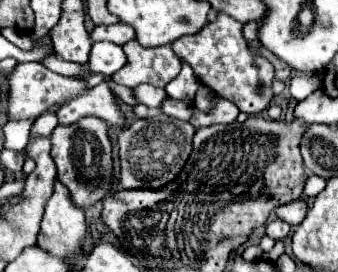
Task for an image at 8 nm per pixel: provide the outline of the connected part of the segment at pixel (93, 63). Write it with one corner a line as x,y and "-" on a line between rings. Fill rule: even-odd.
94,42
90,50
88,66
92,72
100,72
104,76
112,76
126,64
126,56
120,46
110,42

